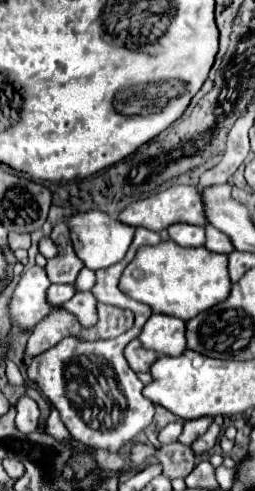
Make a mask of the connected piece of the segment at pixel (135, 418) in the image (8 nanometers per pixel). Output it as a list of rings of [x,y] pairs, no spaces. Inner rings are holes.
[[[137,228],[135,238],[131,242],[131,248],[127,250],[127,256],[119,262],[113,264],[111,268],[101,268],[97,270],[96,283],[91,292],[77,292],[69,301],[63,304],[68,312],[77,316],[85,326],[91,326],[97,322],[95,318],[95,304],[103,302],[121,308],[129,308],[135,314],[135,324],[131,330],[125,334],[111,338],[111,340],[79,340],[77,336],[67,336],[49,352],[43,352],[33,358],[27,374],[37,382],[41,392],[49,398],[49,402],[59,410],[63,424],[71,432],[75,440],[79,440],[95,449],[106,449],[108,451],[118,451],[128,442],[132,441],[143,428],[151,424],[155,412],[155,406],[141,394],[143,382],[137,378],[137,374],[129,368],[123,348],[139,336],[143,324],[151,316],[151,308],[135,302],[133,298],[127,298],[119,288],[119,276],[125,270],[125,266],[133,260],[135,250],[143,244],[157,244],[161,236],[157,232],[151,232],[147,228]],[[99,422],[115,422],[115,427],[103,429]]]

